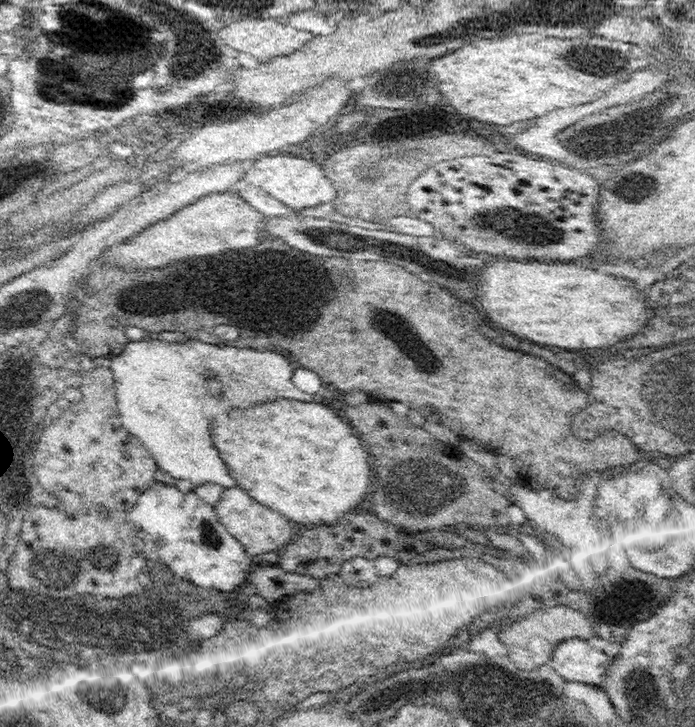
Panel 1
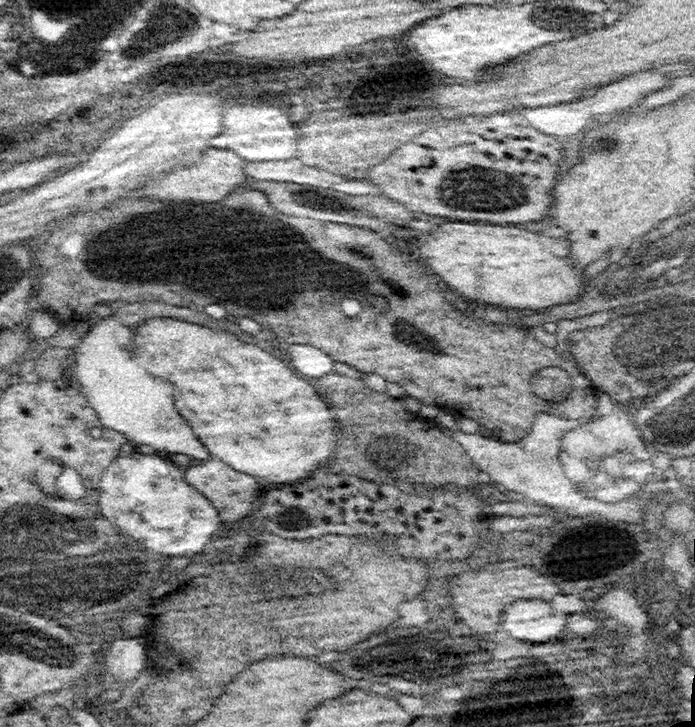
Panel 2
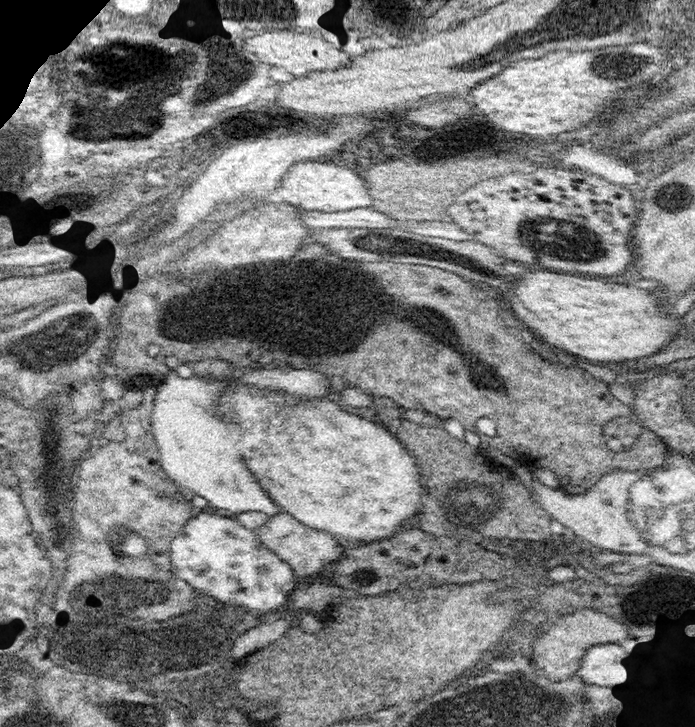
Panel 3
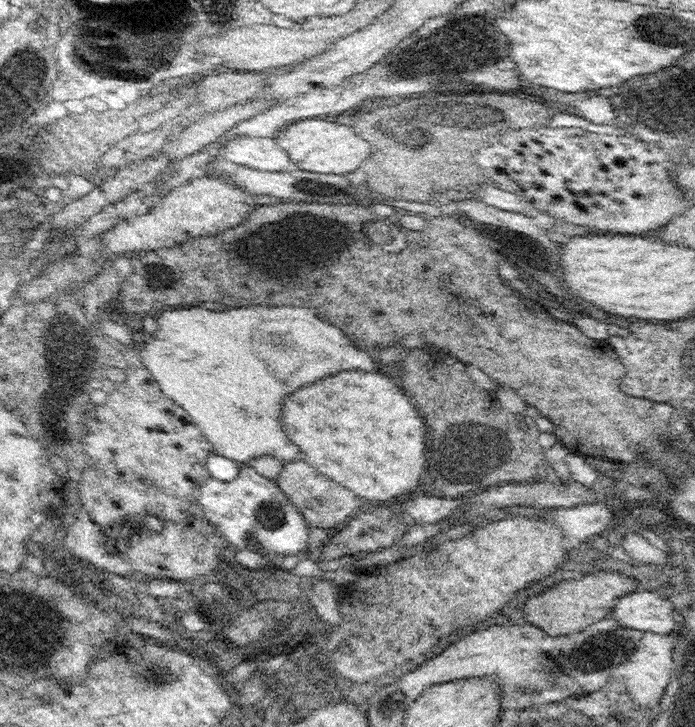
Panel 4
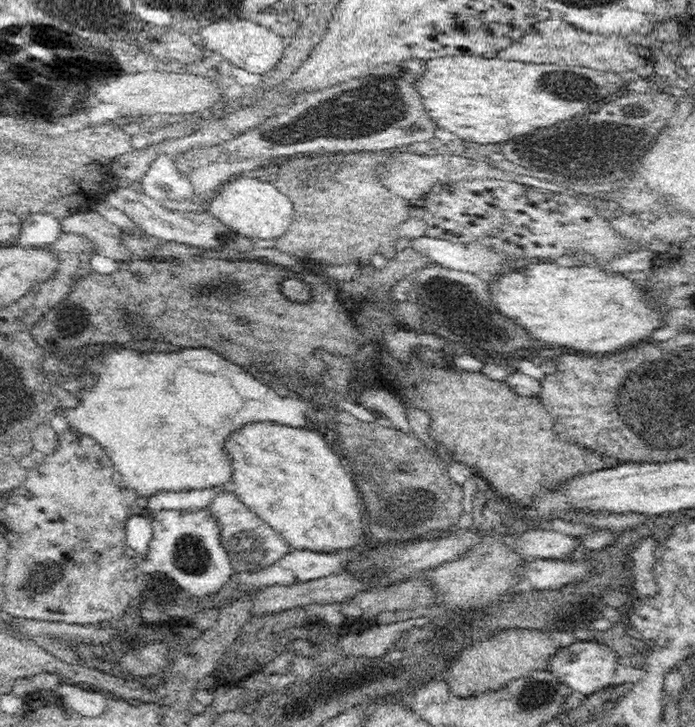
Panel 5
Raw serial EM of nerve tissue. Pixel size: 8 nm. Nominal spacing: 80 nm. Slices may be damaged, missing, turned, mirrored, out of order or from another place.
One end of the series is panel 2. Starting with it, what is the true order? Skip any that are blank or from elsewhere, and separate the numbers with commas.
2, 3, 1, 4, 5

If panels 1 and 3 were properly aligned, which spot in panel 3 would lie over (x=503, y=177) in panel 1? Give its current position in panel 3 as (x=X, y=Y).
(x=549, y=192)

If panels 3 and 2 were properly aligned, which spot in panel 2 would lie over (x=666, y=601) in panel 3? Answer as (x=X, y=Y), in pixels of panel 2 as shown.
(x=601, y=557)

